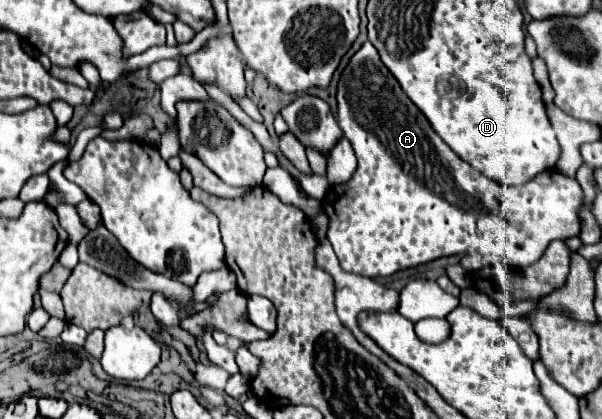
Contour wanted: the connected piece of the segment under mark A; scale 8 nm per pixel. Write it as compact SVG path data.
M364 42L364 46L352 56L346 70L342 72L340 82L338 82L336 100L338 100L338 116L336 116L336 120L338 120L338 126L342 128L344 136L352 142L352 148L354 148L356 158L358 158L358 170L354 172L350 182L332 186L326 192L326 198L322 200L322 208L330 216L328 240L334 246L334 252L336 252L336 256L340 260L340 266L346 272L368 276L368 278L382 278L382 276L390 276L390 274L394 274L398 270L404 270L404 268L412 268L412 266L418 266L418 264L432 262L432 260L442 258L442 256L470 254L470 252L478 252L486 262L492 262L492 264L494 262L504 262L508 268L524 268L524 266L530 266L532 262L536 262L544 254L544 250L548 248L548 244L552 240L566 240L566 238L572 238L572 236L580 234L578 210L584 204L584 192L582 192L580 184L576 182L576 178L564 176L558 170L544 170L534 180L526 182L524 186L504 186L504 184L500 184L496 180L486 178L484 174L474 170L468 162L464 162L444 140L440 140L440 136L428 124L426 116L416 108L416 104L412 104L412 100L408 100L408 96L404 94L400 84L396 84L396 80L392 80L392 74L388 72L388 68L384 68L384 64L380 64L380 58L376 56L376 48L372 48L370 42Z

